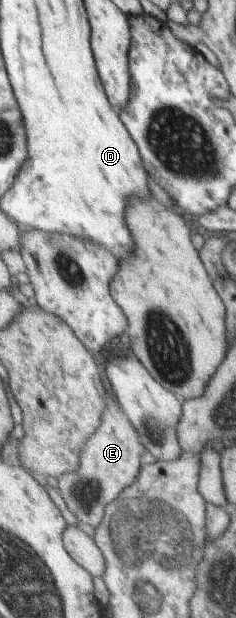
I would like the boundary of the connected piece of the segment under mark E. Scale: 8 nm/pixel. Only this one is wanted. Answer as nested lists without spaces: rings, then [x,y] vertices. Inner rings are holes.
[[[108,388],[105,390],[105,408],[107,410],[103,414],[102,426],[96,428],[96,434],[84,440],[84,446],[80,450],[79,467],[58,479],[58,488],[68,510],[78,521],[95,529],[104,524],[107,508],[137,481],[144,466],[142,456],[146,452],[146,446],[142,444],[136,427],[132,426],[126,411],[118,403],[116,394]]]

